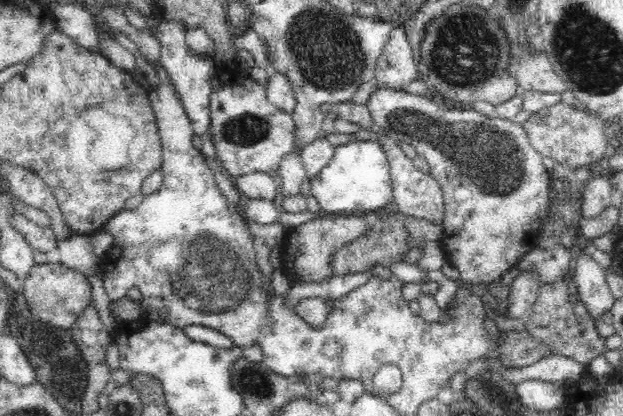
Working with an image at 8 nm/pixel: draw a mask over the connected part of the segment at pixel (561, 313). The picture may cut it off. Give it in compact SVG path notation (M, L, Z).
M568 274L555 283L545 284L539 288L532 311L525 319L525 325L527 331L531 332L533 336L553 342L555 355L589 364L591 359L607 351L605 339L597 334L595 324L590 317L579 316L573 310L574 304L569 302L569 293L567 292L569 283L571 283L570 279L570 274Z

